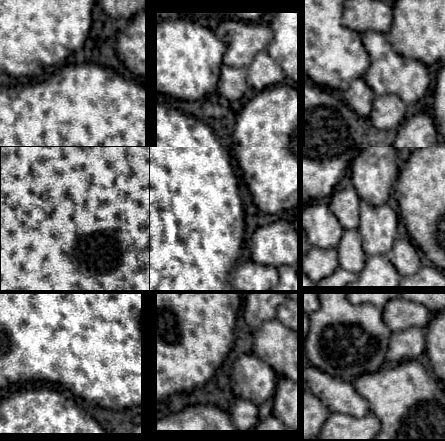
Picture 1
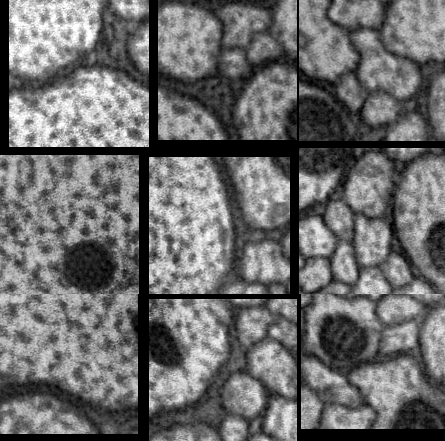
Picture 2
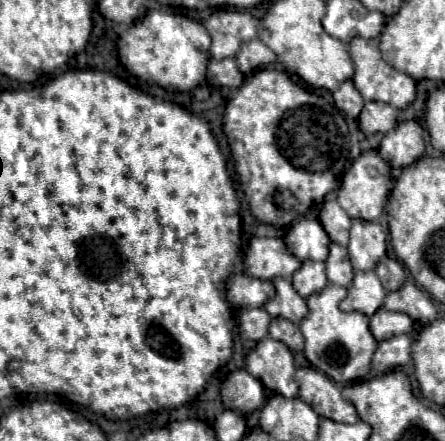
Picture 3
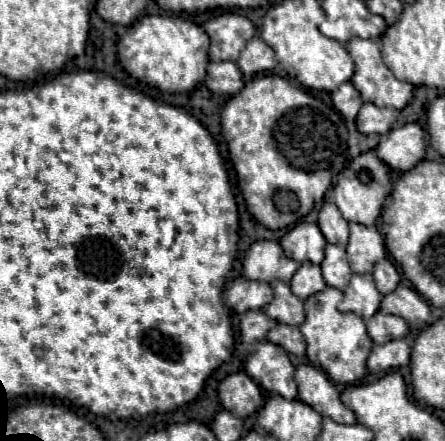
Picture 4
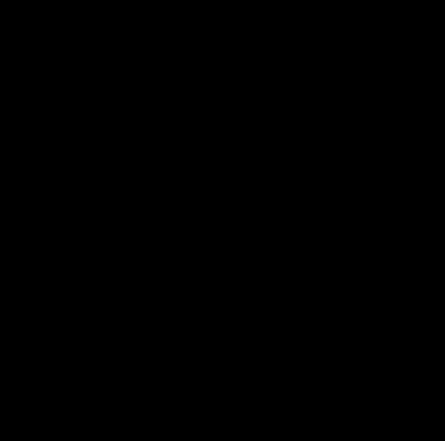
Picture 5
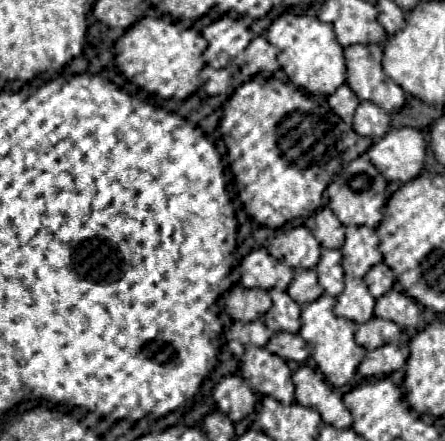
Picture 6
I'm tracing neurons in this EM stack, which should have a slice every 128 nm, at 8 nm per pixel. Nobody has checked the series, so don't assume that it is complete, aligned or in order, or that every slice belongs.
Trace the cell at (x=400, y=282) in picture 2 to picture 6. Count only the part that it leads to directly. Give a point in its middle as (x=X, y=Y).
(x=380, y=279)

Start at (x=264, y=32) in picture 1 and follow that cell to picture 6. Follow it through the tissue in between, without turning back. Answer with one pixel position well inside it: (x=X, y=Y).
(x=228, y=39)

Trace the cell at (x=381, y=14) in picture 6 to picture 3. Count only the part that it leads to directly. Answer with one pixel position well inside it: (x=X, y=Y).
(x=385, y=0)

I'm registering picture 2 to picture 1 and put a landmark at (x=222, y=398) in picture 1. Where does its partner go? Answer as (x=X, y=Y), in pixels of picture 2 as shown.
(x=214, y=414)

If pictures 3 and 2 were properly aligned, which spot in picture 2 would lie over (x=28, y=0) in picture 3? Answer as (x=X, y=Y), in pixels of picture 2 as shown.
(x=37, y=0)

